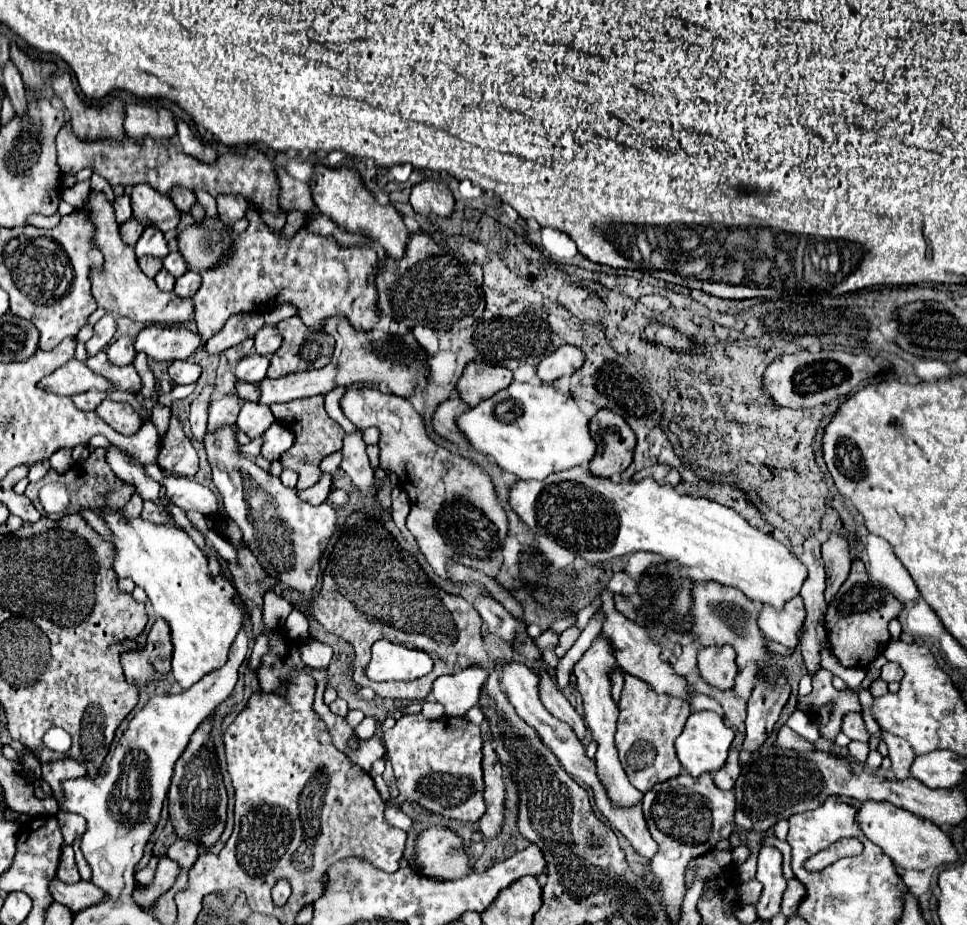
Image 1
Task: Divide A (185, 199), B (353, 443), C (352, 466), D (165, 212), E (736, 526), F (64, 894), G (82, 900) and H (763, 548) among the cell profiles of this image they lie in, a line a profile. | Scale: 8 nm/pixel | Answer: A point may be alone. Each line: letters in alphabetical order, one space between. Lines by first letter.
A
B C
D
E H
F G

